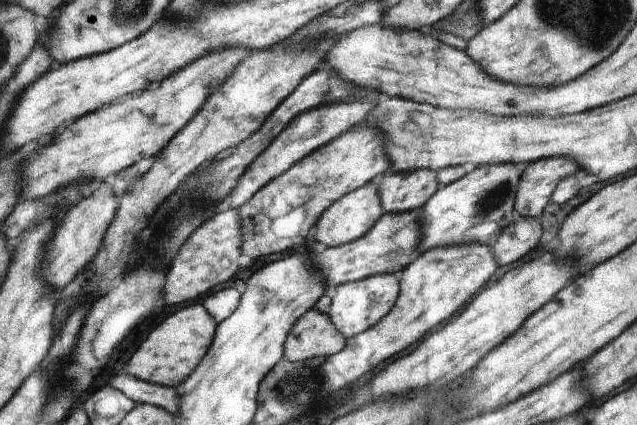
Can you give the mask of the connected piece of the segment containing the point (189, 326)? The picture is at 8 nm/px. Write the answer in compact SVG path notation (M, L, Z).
M191 304L171 314L163 324L159 324L131 356L125 366L125 374L139 380L176 387L181 385L197 368L211 346L217 324L202 304Z

